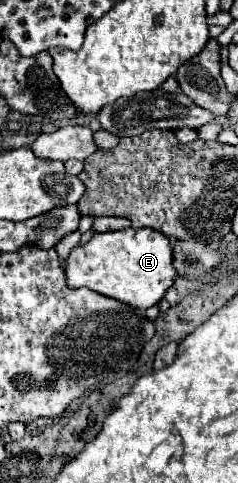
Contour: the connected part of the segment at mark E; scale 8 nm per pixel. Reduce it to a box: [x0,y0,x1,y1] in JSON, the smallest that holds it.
[65,227,177,309]

